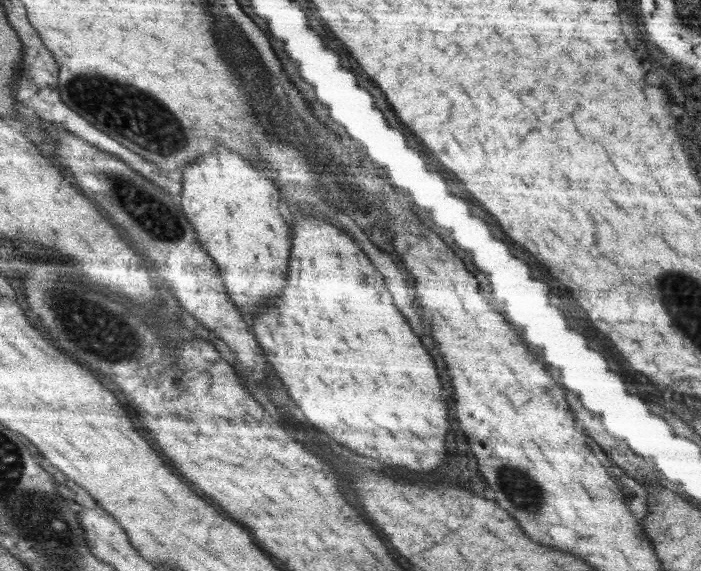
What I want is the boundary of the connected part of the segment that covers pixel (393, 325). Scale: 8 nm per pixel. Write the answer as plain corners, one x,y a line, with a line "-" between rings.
306,214
306,218
300,218
296,222
296,230
292,226
292,252
290,252
290,266
288,266
288,280
286,280
286,288
282,292
282,298
274,304
262,310
262,314
258,318
254,318
252,324
253,332
261,352
271,366
271,370
275,373
275,378
285,387
289,398
295,404
297,410
304,414
304,418
314,424
316,428
320,428
322,432
328,432
330,438
334,438
338,444
352,448
352,452
372,458
372,460
382,460
384,464
390,464
392,468
398,470
406,470
412,474
432,474
436,472
444,462
444,448
446,448
446,434
448,434
448,404
446,398
442,396
442,384
438,380
436,374
436,366
432,356
424,350
424,346
420,344
418,336
410,330
408,322
404,320
402,314
398,314
396,306
392,304
392,296
388,292
388,288
384,286
384,278
382,274
370,264
368,256
358,250
358,246
346,236
342,234
336,226
318,220
315,215

